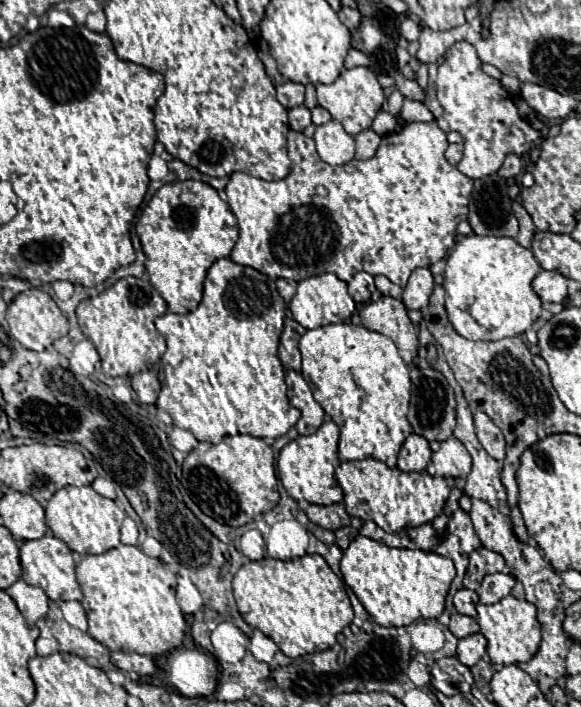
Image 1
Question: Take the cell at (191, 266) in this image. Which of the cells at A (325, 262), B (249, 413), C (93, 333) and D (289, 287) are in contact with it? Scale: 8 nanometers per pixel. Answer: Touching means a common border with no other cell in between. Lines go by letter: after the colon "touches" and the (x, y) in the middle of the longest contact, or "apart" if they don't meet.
A: touches (237, 226)
B: touches (203, 290)
C: touches (158, 293)
D: apart

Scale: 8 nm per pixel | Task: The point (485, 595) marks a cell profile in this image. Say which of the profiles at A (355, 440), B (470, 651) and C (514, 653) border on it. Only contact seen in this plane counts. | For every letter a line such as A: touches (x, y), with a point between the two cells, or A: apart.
A: apart
B: apart
C: touches (494, 602)

